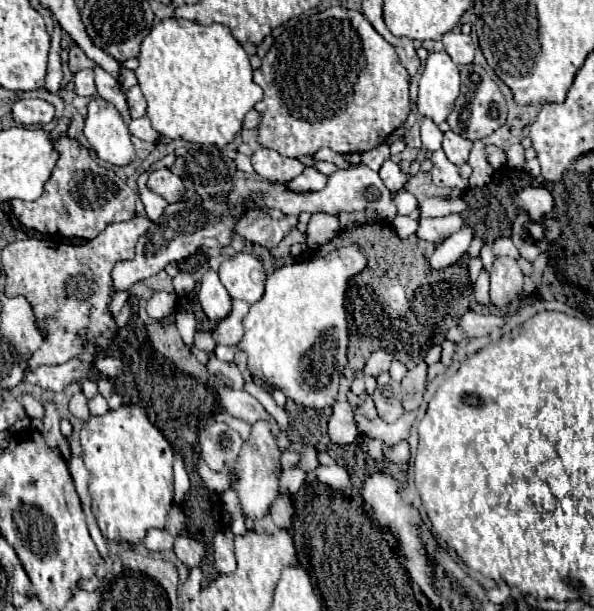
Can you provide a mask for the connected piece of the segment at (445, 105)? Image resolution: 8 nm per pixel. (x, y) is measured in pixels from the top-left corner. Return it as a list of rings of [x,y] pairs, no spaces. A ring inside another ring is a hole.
[[[446,51],[430,53],[418,83],[416,107],[420,115],[430,117],[436,125],[446,121],[456,97],[460,95],[458,65]]]

